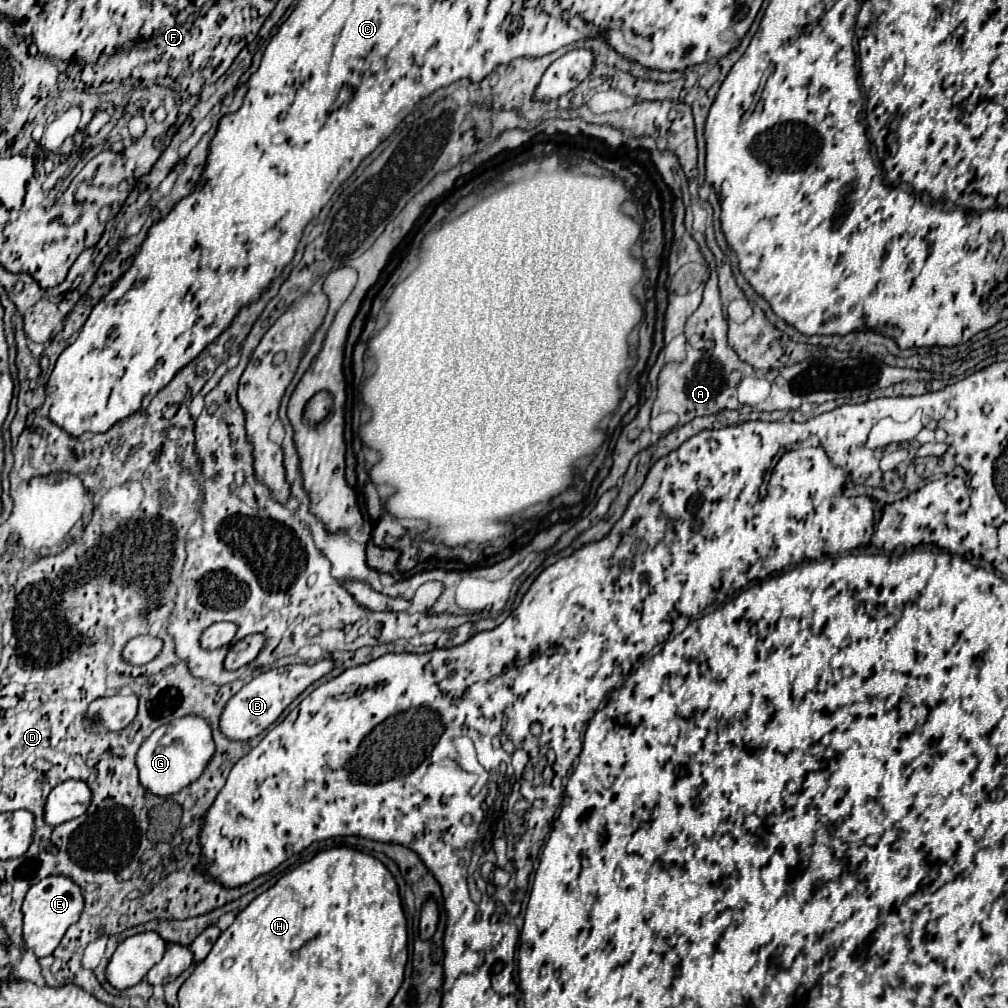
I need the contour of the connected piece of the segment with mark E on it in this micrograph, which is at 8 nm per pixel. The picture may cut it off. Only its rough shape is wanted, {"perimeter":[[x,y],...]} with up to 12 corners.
{"perimeter":[[50,875],[26,893],[24,945],[50,955],[84,911],[82,889]]}

